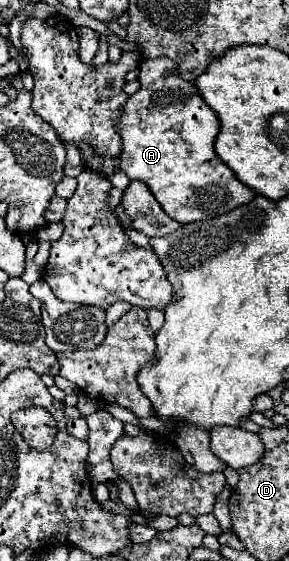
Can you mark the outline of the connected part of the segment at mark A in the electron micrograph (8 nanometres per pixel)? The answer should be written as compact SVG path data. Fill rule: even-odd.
M168 57L142 59L138 69L142 69L142 87L128 97L118 123L122 137L120 159L128 163L126 175L144 181L162 209L178 223L210 219L252 201L256 191L240 183L234 171L214 151L220 121L214 109L202 99L194 81L184 81L174 71L176 63ZM164 71L172 73L164 77Z

